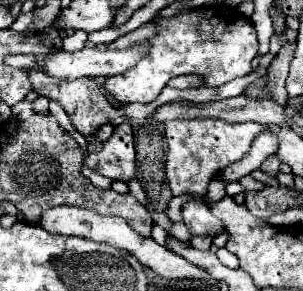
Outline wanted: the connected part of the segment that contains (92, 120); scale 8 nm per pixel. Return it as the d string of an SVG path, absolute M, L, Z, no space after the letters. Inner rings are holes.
M35 71L35 73L29 73L29 81L31 81L31 85L33 85L33 91L37 93L37 95L41 95L41 97L47 97L47 99L51 99L51 101L57 101L65 111L67 111L67 115L69 115L69 119L71 119L71 123L73 123L73 127L83 135L83 137L89 137L93 131L97 131L101 125L105 125L105 123L109 123L109 121L113 121L113 119L117 119L117 117L133 117L133 119L147 119L147 117L151 117L153 113L155 113L155 109L159 107L159 105L155 105L155 101L153 103L147 103L147 105L123 105L123 107L113 107L113 105L109 105L109 101L105 99L105 95L101 93L101 87L93 81L93 79L87 79L87 77L83 77L83 79L75 79L75 81L53 81L53 79L49 79L45 73L41 73L41 71Z

